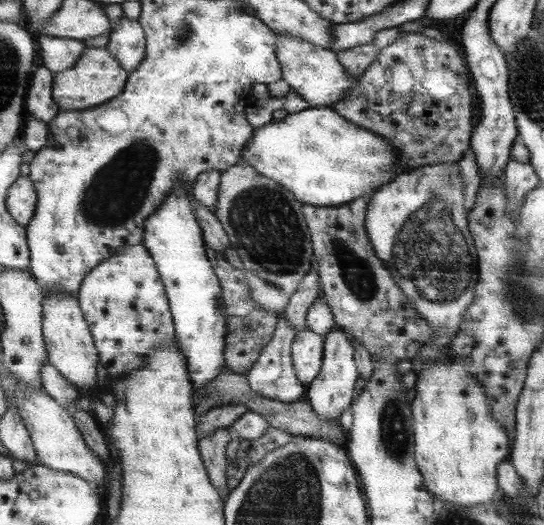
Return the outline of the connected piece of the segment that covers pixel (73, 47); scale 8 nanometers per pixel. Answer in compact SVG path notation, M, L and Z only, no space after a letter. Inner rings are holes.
M43 35L37 38L37 48L39 61L57 74L73 69L87 49L87 45L81 40Z

